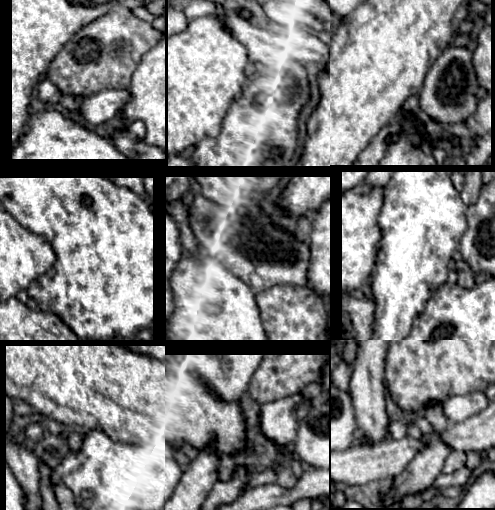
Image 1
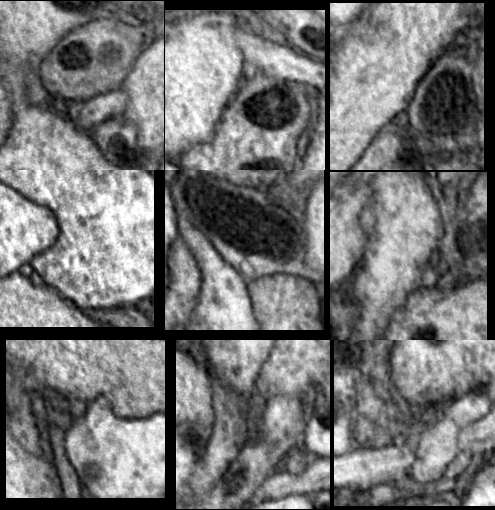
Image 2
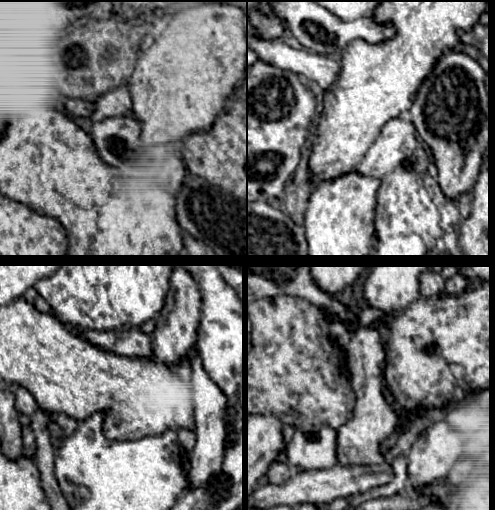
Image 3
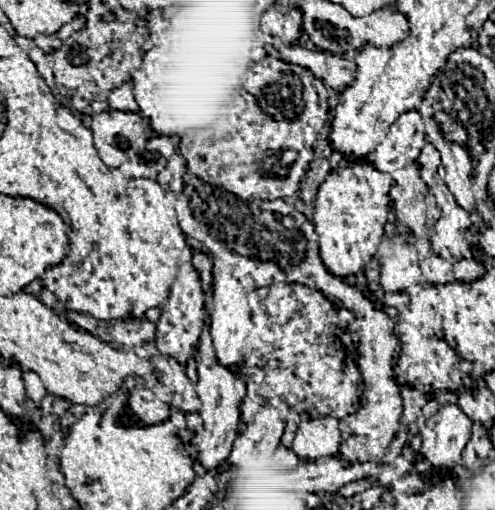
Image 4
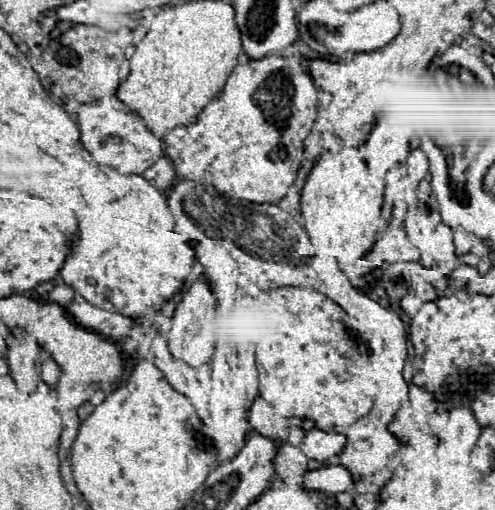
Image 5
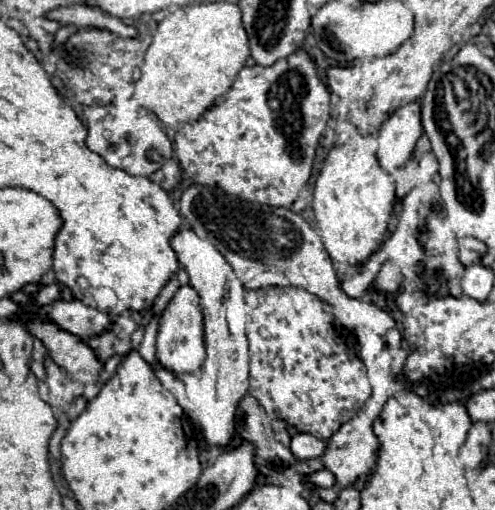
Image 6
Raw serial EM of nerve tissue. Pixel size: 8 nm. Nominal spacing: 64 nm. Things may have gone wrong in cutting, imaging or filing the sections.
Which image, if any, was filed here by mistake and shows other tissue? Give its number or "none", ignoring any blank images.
none

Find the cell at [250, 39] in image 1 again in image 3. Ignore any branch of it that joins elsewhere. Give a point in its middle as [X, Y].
[323, 70]

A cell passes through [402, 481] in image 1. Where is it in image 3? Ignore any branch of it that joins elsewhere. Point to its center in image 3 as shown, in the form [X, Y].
[432, 456]

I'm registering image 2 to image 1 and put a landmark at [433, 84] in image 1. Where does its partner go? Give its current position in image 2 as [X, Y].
[423, 99]

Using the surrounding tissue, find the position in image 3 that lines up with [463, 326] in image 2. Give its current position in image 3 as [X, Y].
[466, 336]

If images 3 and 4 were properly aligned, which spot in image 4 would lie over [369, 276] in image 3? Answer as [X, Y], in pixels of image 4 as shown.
[375, 265]

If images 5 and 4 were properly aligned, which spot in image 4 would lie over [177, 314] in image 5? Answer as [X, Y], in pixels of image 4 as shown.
[167, 313]

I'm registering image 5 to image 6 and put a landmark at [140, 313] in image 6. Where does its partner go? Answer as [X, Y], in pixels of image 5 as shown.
[150, 314]

